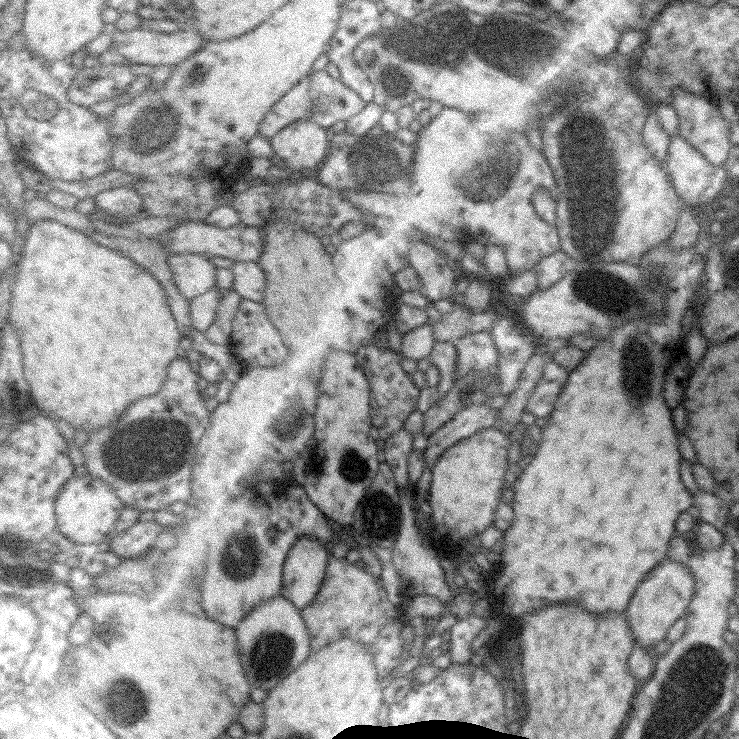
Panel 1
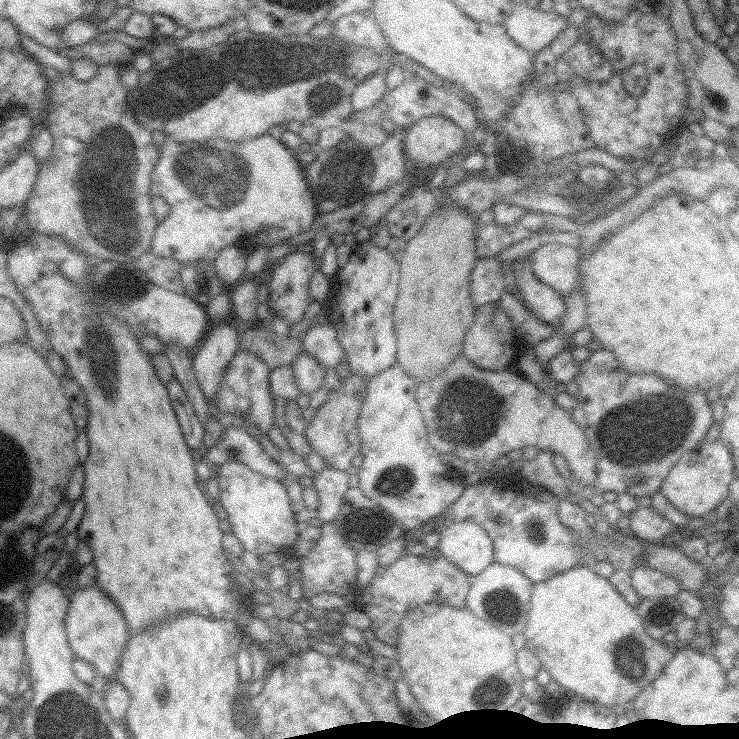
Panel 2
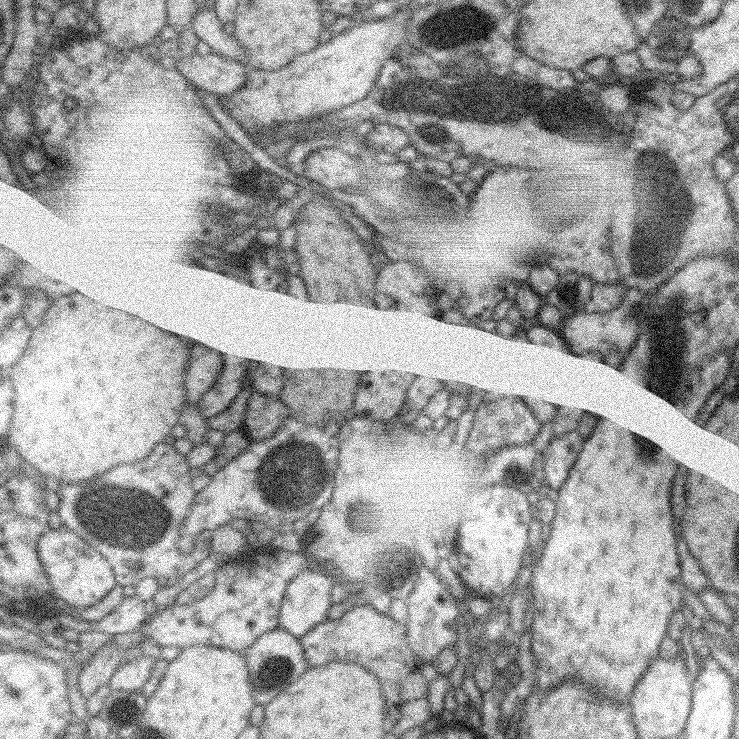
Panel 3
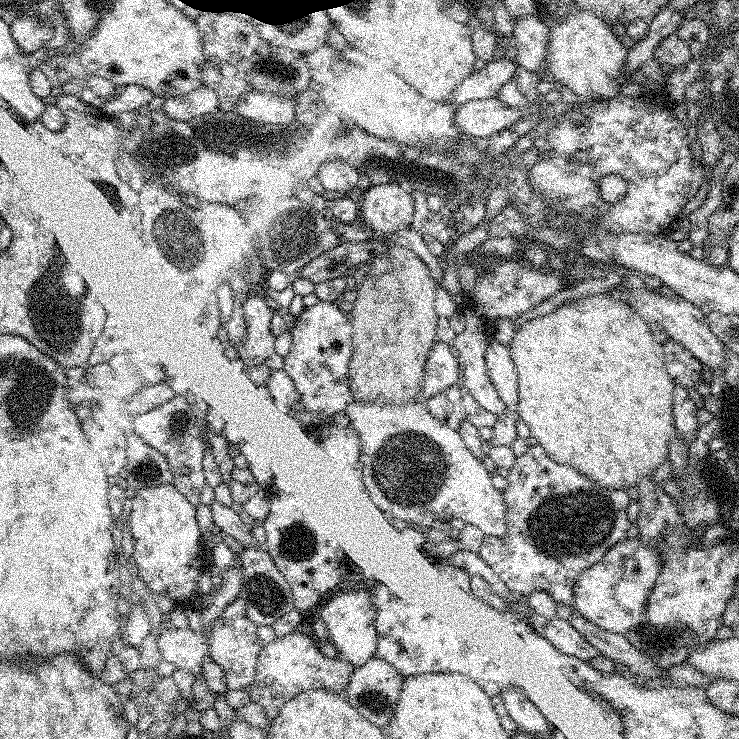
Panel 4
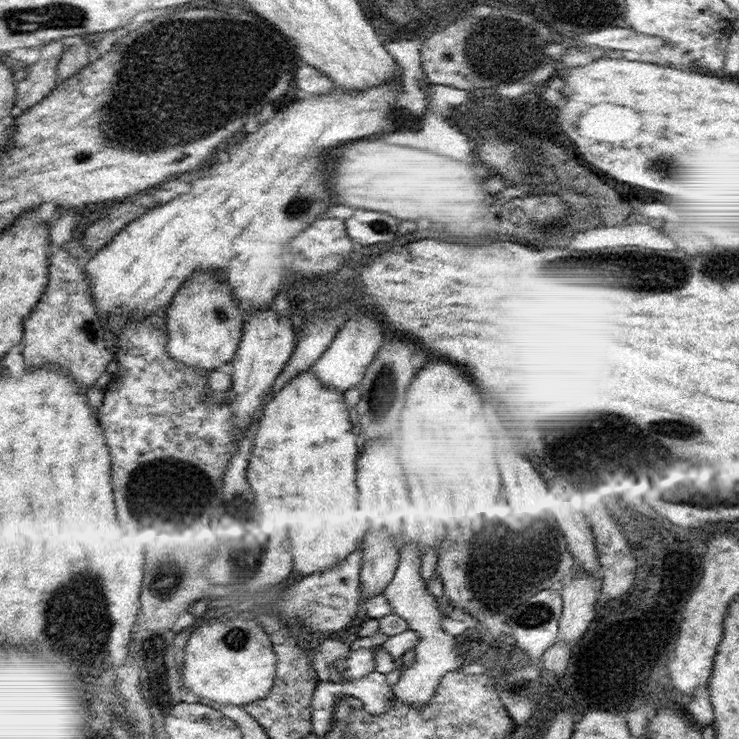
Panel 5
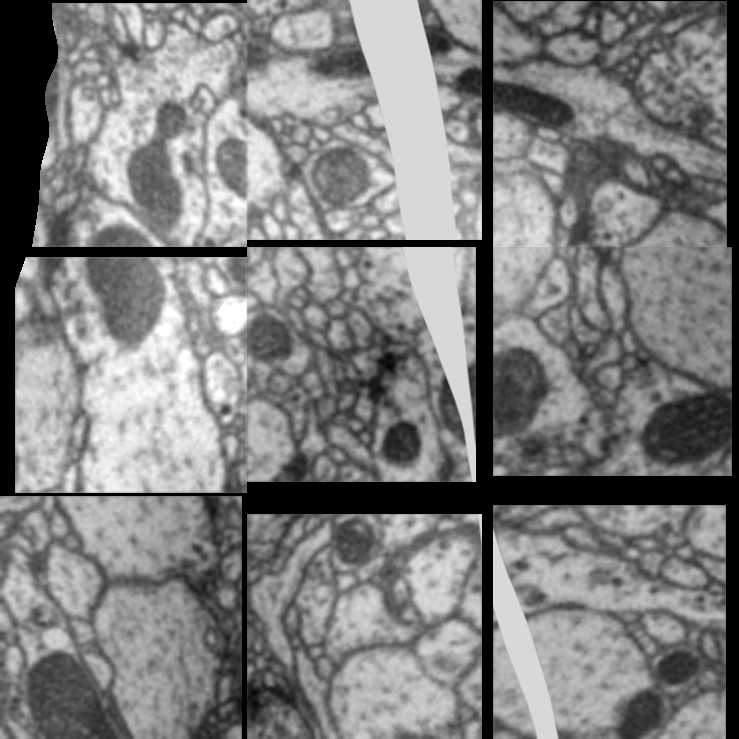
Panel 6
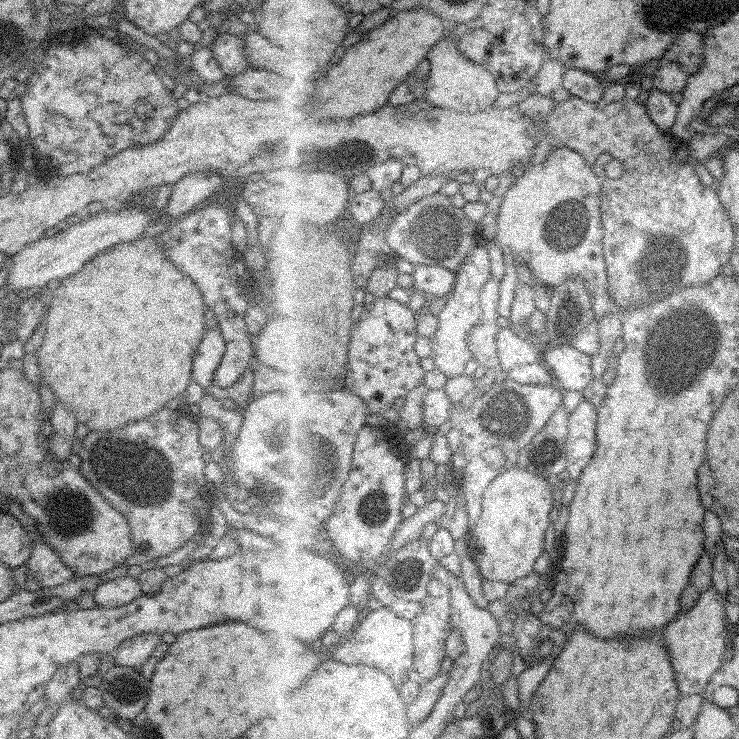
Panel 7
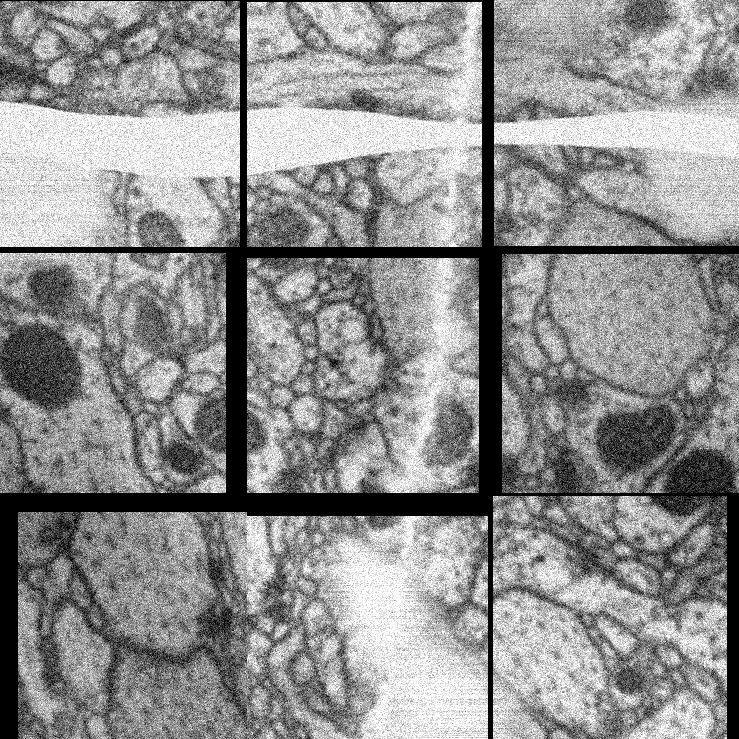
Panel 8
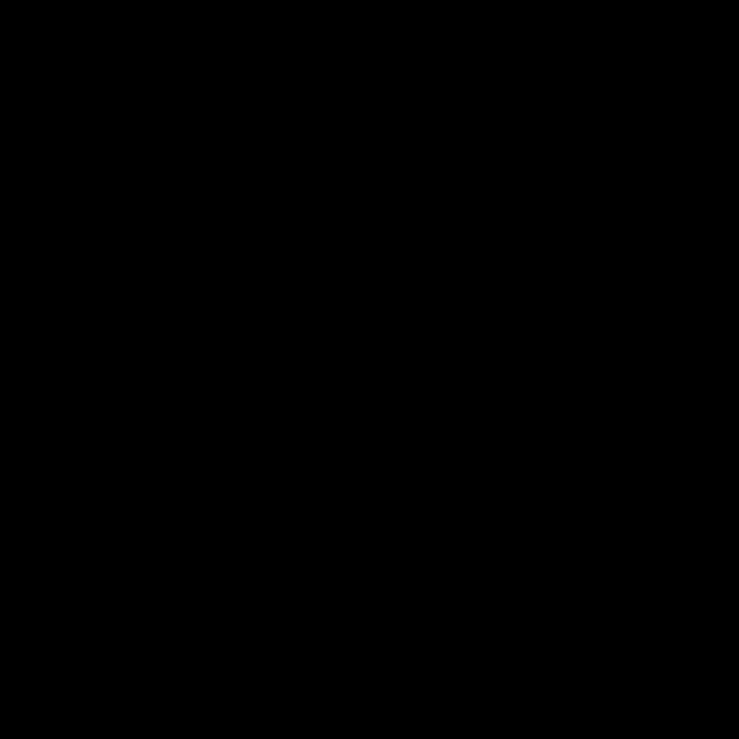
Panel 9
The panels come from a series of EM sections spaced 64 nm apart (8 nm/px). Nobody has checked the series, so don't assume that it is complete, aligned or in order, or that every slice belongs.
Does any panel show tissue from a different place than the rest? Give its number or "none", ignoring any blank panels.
5

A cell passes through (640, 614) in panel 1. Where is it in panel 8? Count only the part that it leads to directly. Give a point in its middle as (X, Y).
(84, 656)

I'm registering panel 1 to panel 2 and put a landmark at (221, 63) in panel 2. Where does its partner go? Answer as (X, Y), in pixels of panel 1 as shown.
(472, 31)

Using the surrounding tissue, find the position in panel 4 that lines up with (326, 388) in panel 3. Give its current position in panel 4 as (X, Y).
(381, 380)

